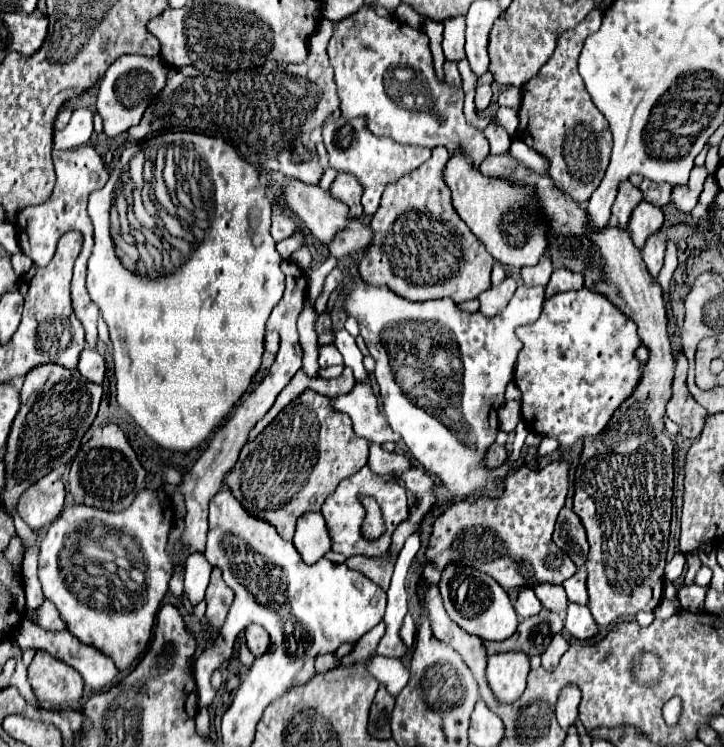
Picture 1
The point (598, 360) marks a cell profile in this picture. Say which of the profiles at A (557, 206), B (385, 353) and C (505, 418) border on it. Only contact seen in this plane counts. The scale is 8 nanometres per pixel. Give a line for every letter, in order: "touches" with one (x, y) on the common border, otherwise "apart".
A: touches (618, 310)
B: touches (521, 340)
C: touches (519, 411)

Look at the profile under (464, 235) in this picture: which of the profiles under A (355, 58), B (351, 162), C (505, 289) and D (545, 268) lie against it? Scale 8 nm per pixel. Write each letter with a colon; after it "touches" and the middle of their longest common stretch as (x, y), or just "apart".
A: touches (444, 146)
B: touches (398, 180)
C: touches (483, 290)
D: apart

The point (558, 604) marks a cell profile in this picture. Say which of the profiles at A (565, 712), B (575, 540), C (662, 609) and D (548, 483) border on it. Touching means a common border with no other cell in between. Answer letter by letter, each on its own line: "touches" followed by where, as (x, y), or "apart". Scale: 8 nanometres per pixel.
A: apart
B: apart
C: apart
D: touches (547, 582)

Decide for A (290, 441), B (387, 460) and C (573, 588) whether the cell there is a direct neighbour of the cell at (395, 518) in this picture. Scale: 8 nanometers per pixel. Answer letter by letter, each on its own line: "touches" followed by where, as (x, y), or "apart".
A: touches (338, 485)
B: touches (380, 473)
C: apart

